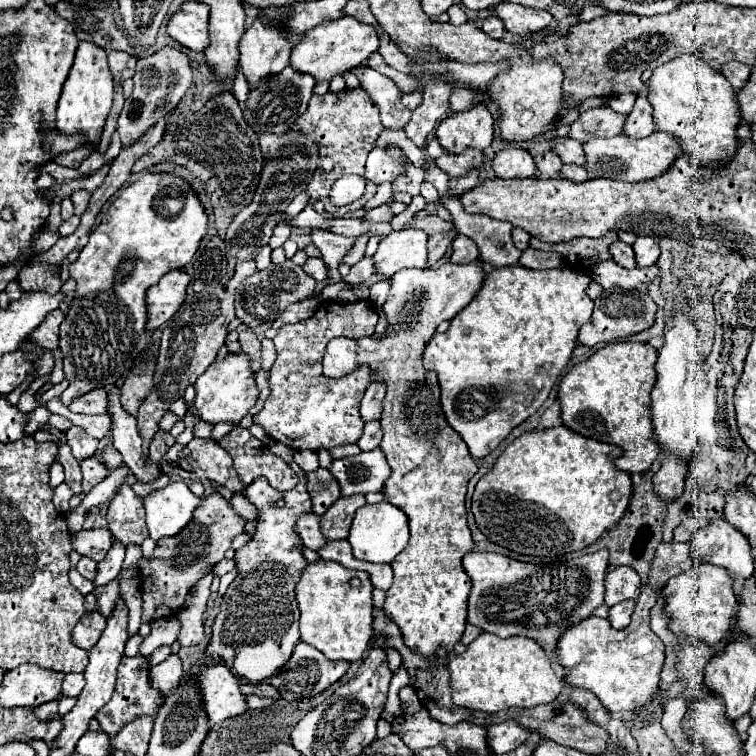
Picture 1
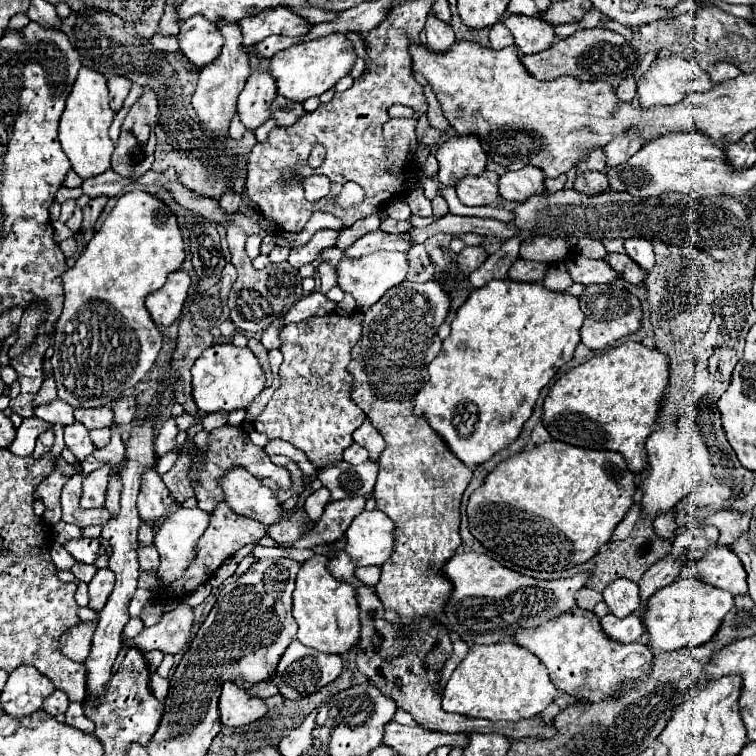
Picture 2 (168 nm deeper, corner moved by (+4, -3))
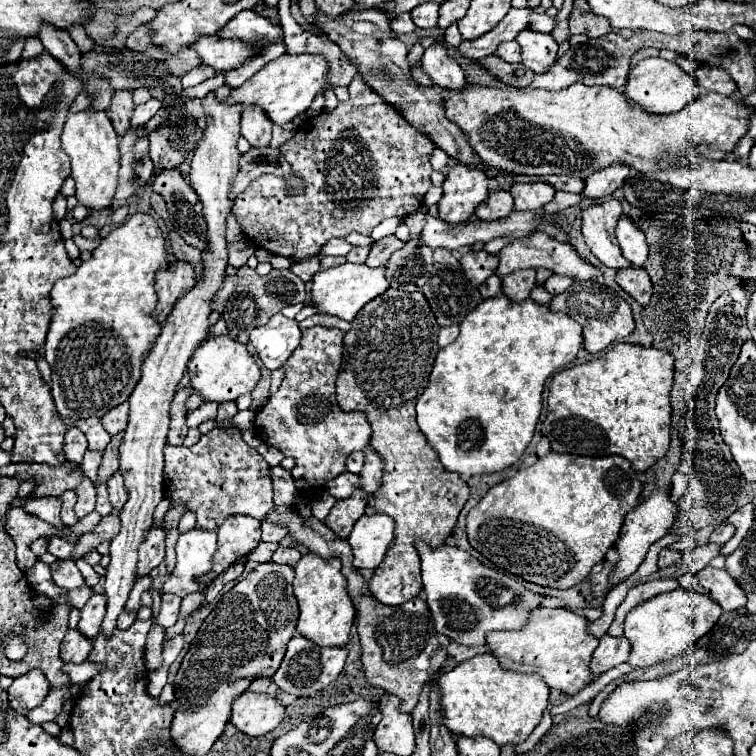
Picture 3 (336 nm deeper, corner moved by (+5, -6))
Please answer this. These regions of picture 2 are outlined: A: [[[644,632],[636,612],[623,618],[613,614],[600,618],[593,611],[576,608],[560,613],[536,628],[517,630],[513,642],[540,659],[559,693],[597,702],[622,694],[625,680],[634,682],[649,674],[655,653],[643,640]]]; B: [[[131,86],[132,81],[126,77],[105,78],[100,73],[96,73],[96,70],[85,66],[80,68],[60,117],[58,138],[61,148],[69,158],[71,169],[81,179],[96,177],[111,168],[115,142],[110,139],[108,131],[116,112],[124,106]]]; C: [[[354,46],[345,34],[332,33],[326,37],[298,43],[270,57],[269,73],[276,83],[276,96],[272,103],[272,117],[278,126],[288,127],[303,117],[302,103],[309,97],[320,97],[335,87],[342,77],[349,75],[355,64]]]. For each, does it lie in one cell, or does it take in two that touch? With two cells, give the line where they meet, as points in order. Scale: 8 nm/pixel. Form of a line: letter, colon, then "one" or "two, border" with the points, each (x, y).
A: two, border (600, 618), (600, 628), (612, 640), (627, 643), (642, 639)
B: two, border (107, 78), (108, 102), (115, 112)
C: two, border (276, 95), (279, 94), (301, 103)

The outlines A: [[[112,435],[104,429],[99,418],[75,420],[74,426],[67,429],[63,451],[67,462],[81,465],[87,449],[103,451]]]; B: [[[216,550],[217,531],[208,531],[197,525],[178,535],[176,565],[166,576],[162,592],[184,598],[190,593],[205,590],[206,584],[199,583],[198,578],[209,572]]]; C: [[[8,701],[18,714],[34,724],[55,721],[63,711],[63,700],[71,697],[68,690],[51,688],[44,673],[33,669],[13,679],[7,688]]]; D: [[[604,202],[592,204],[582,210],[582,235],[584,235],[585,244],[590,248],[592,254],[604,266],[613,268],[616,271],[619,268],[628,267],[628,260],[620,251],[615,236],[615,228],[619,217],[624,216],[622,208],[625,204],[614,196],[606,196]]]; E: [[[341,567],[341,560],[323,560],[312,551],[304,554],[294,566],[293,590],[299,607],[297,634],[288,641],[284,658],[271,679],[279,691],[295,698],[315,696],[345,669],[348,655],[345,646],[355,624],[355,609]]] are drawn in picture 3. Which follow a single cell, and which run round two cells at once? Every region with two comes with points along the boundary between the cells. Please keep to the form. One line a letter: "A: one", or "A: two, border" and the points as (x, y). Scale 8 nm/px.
A: two, border (74, 425), (84, 434), (88, 448)
B: one
C: two, border (51, 688), (45, 698), (25, 715)
D: one
E: two, border (297, 633), (300, 633), (317, 645), (344, 647)

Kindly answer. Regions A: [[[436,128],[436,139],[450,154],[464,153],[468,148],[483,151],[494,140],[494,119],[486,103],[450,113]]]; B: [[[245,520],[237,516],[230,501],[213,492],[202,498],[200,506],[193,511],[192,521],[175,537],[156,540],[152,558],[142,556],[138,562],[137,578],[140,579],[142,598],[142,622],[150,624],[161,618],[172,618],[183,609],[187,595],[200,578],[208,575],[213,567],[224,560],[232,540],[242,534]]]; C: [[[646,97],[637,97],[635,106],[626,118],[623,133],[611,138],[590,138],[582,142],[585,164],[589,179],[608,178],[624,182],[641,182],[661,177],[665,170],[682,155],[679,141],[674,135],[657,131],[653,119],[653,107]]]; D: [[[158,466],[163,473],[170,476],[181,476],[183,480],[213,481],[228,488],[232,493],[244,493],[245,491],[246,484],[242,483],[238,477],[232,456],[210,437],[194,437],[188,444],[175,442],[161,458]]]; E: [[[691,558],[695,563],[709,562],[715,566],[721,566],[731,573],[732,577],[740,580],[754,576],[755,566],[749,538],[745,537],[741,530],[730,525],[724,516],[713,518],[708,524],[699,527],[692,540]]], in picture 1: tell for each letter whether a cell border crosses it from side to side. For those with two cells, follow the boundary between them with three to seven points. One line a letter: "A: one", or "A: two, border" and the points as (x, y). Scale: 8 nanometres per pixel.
A: one
B: one
C: two, border (656, 131), (645, 137), (633, 137), (623, 133)
D: one
E: one

